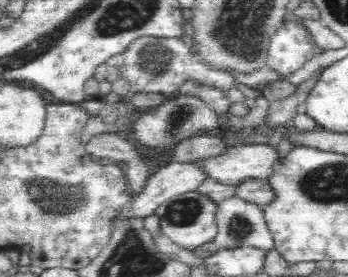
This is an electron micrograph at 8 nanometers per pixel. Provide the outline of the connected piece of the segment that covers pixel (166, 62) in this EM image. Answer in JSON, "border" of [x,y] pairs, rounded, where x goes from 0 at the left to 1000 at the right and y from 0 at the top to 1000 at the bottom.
{"border":[[[405,134],[379,148],[356,199],[353,260],[376,336],[457,336],[468,343],[503,339],[543,282],[560,282],[566,300],[589,314],[621,314],[652,332],[681,318],[681,289],[652,253],[629,253],[592,238],[580,249],[578,227],[546,181],[543,152],[523,137],[431,137]]]}

